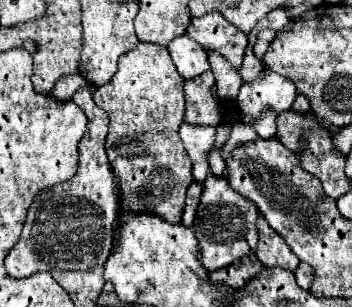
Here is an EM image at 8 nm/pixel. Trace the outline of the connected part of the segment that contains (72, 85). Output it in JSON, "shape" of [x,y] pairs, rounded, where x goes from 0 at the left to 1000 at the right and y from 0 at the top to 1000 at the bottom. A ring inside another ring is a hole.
{"shape":[[[190,244],[185,257],[168,257],[156,270],[156,283],[139,309],[162,329],[196,329],[230,283],[241,283],[241,264],[230,257],[230,244]]]}

